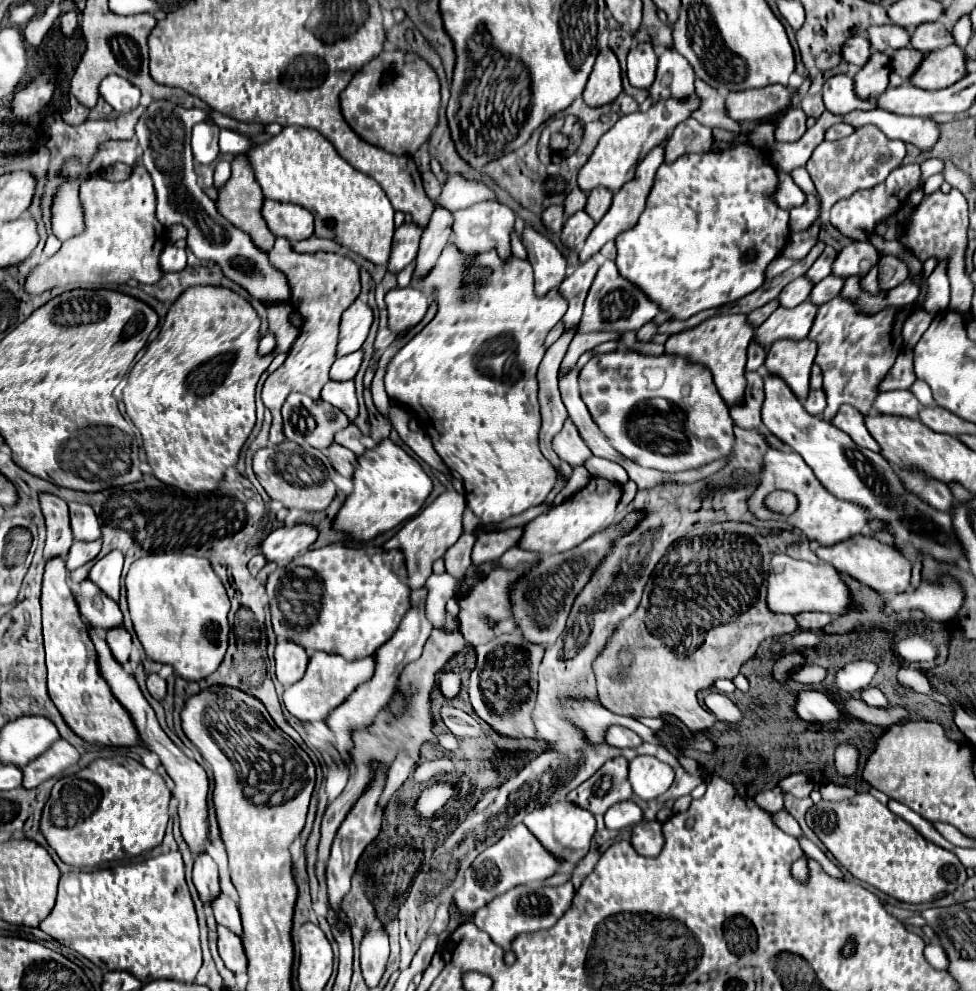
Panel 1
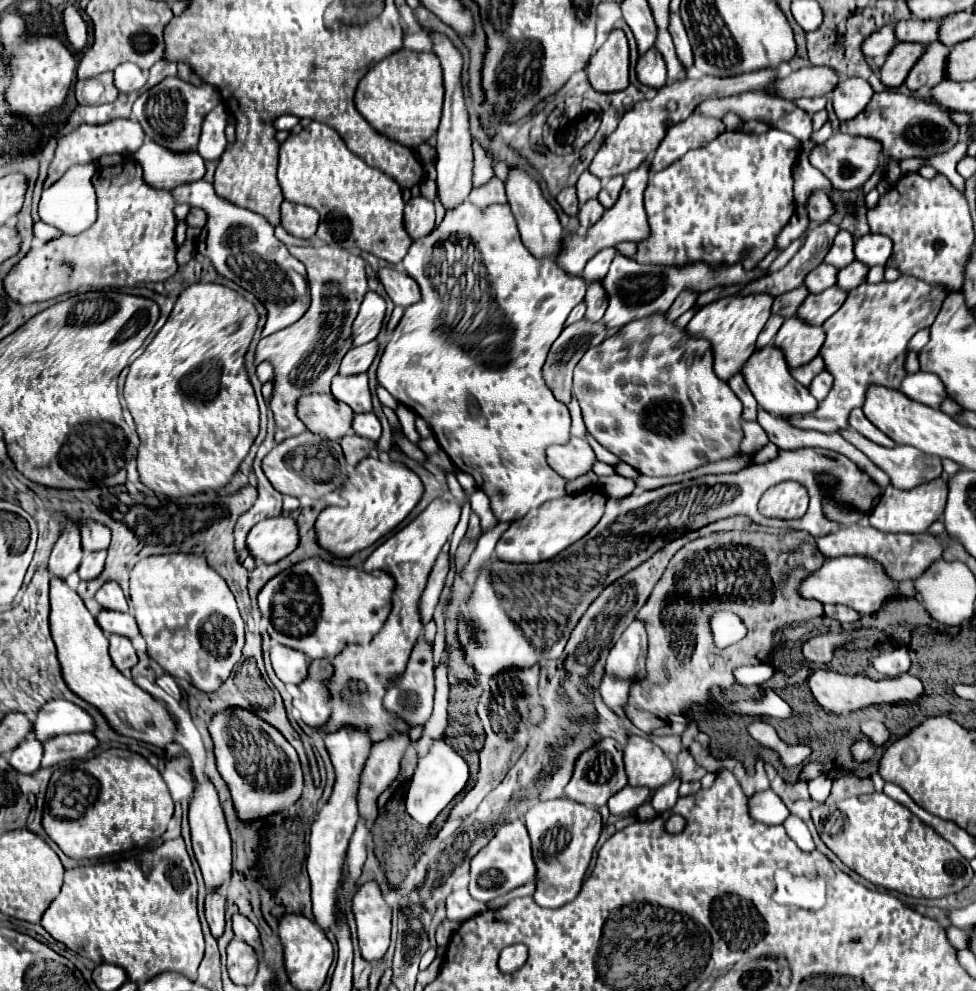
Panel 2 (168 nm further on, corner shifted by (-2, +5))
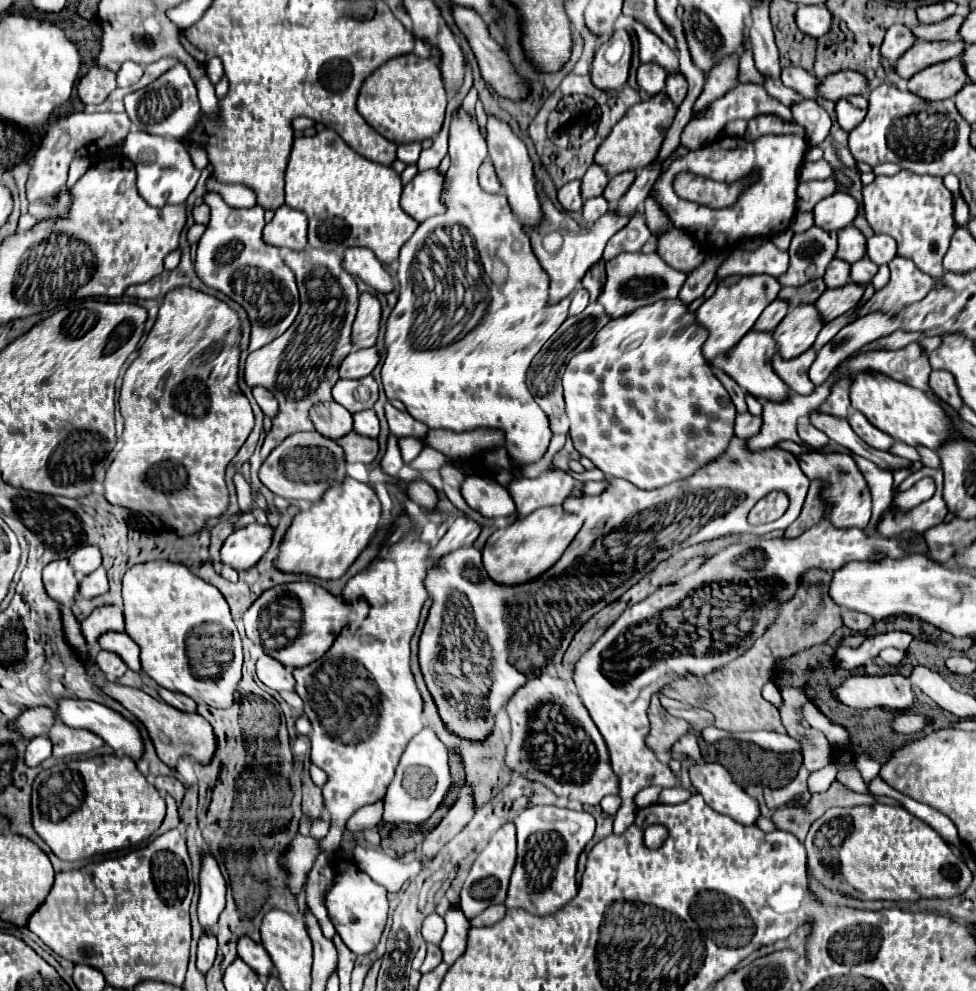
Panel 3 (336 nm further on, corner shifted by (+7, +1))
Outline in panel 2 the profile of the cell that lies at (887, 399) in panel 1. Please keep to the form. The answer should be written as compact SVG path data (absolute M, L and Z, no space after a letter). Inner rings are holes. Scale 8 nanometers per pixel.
M927 372L907 374L899 388L907 398L913 398L915 402L925 402L925 406L933 406L933 408L939 408L941 400L947 398L941 380L935 374L927 374Z

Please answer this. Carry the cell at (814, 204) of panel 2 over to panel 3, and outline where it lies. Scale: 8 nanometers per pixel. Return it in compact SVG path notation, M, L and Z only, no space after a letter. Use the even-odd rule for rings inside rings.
M834 192L832 196L820 200L814 208L816 226L824 230L842 230L854 222L860 204L846 192Z

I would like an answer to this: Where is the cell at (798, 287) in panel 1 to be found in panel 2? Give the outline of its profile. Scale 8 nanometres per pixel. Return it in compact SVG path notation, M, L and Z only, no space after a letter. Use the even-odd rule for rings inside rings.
M821 264L821 266L817 266L817 270L811 270L805 276L803 286L811 294L819 294L819 292L823 292L823 290L827 290L827 288L831 288L835 284L835 274L837 274L837 268L835 266Z

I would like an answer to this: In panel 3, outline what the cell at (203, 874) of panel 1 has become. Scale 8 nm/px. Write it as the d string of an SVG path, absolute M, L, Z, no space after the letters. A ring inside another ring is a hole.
M202 934L200 942L198 942L198 960L196 960L196 968L206 974L216 958L216 936L206 936Z

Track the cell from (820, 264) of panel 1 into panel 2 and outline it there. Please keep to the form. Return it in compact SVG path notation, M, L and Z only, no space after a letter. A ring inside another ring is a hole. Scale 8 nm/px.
M839 230L837 232L837 238L835 238L835 244L831 246L829 254L825 256L825 262L831 264L831 266L849 266L853 262L853 238L849 232L845 230Z

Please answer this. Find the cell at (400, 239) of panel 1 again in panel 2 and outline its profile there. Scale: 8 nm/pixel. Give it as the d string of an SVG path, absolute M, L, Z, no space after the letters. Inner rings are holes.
M421 196L411 198L405 206L403 222L405 222L405 230L413 242L417 238L423 238L425 234L429 234L435 228L435 206L433 206L433 202L429 202Z

